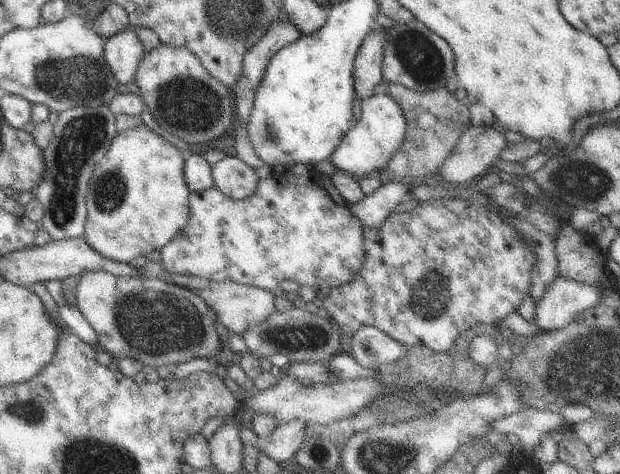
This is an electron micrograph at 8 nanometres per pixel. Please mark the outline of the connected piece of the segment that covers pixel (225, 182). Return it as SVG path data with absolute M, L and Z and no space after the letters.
M227 156L211 169L214 188L230 199L243 200L257 190L260 179L256 170L237 157Z

